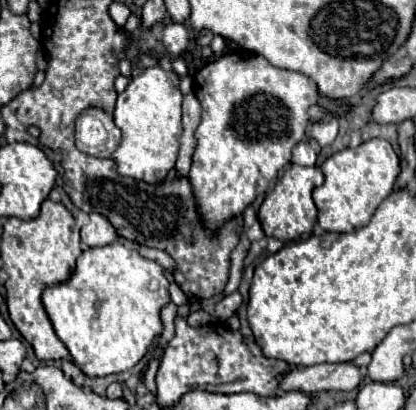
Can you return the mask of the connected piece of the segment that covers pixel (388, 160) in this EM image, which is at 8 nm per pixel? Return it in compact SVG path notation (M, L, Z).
M369 139L359 147L333 153L323 165L325 183L313 191L313 201L319 209L319 225L325 231L347 233L365 227L379 203L393 191L399 175L399 157L385 139Z

